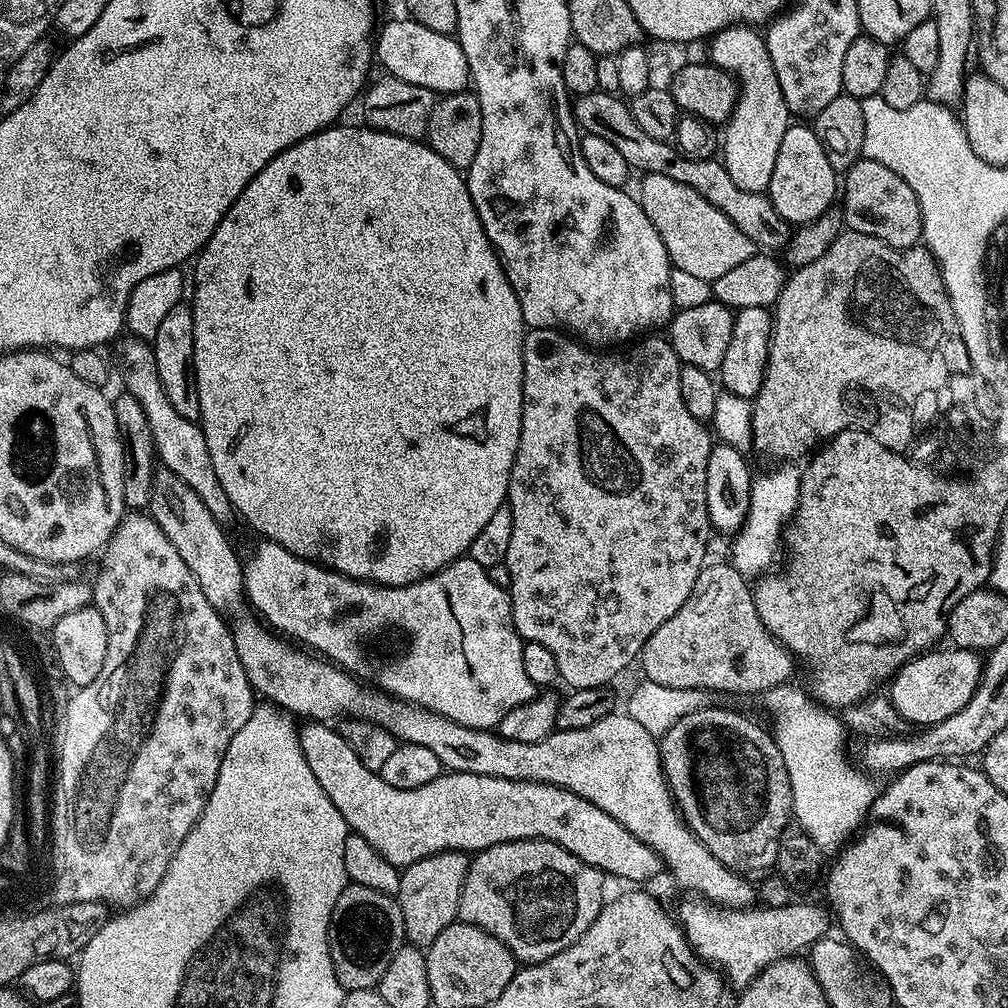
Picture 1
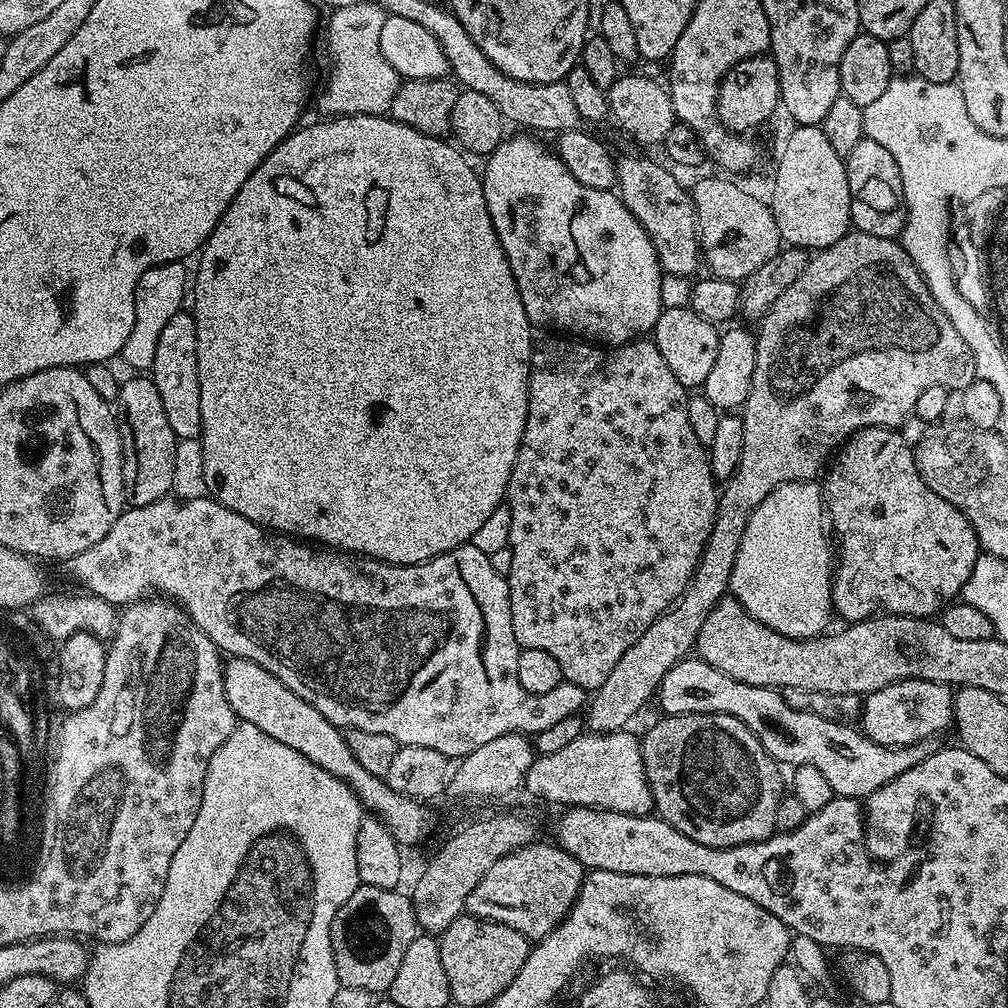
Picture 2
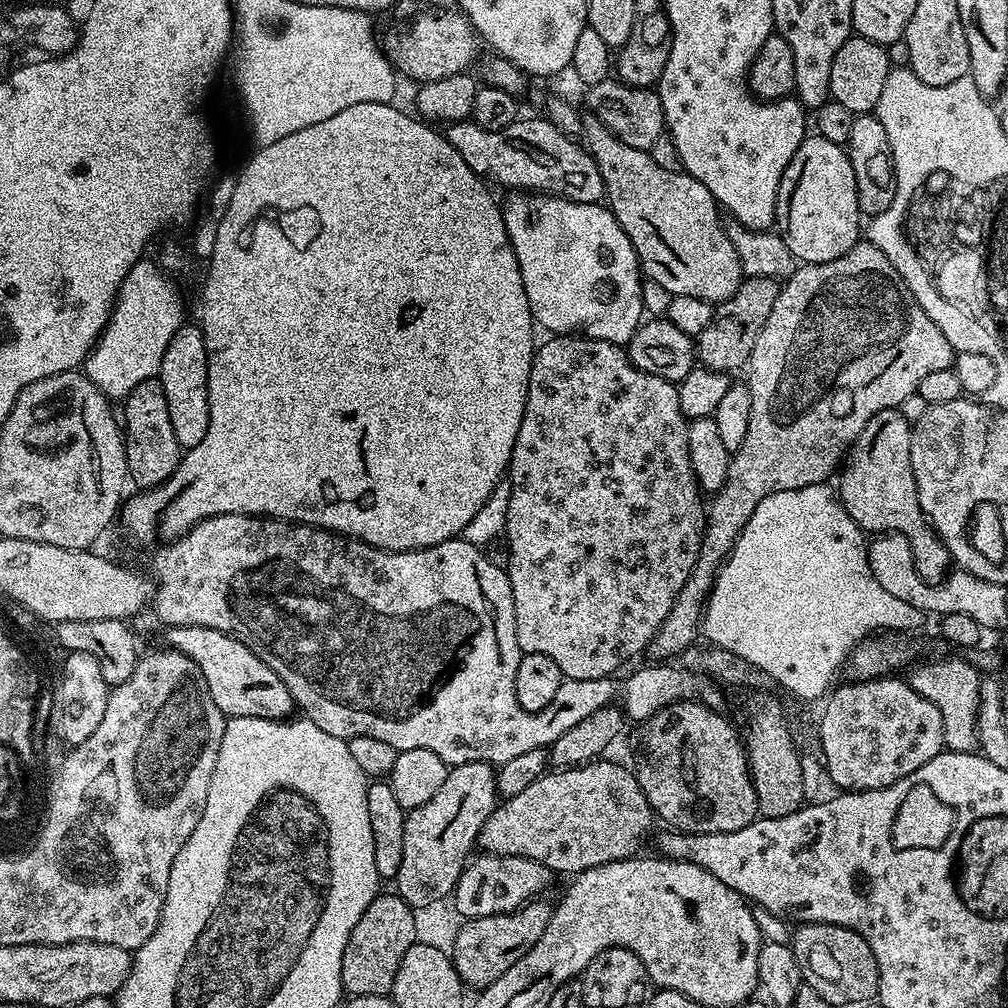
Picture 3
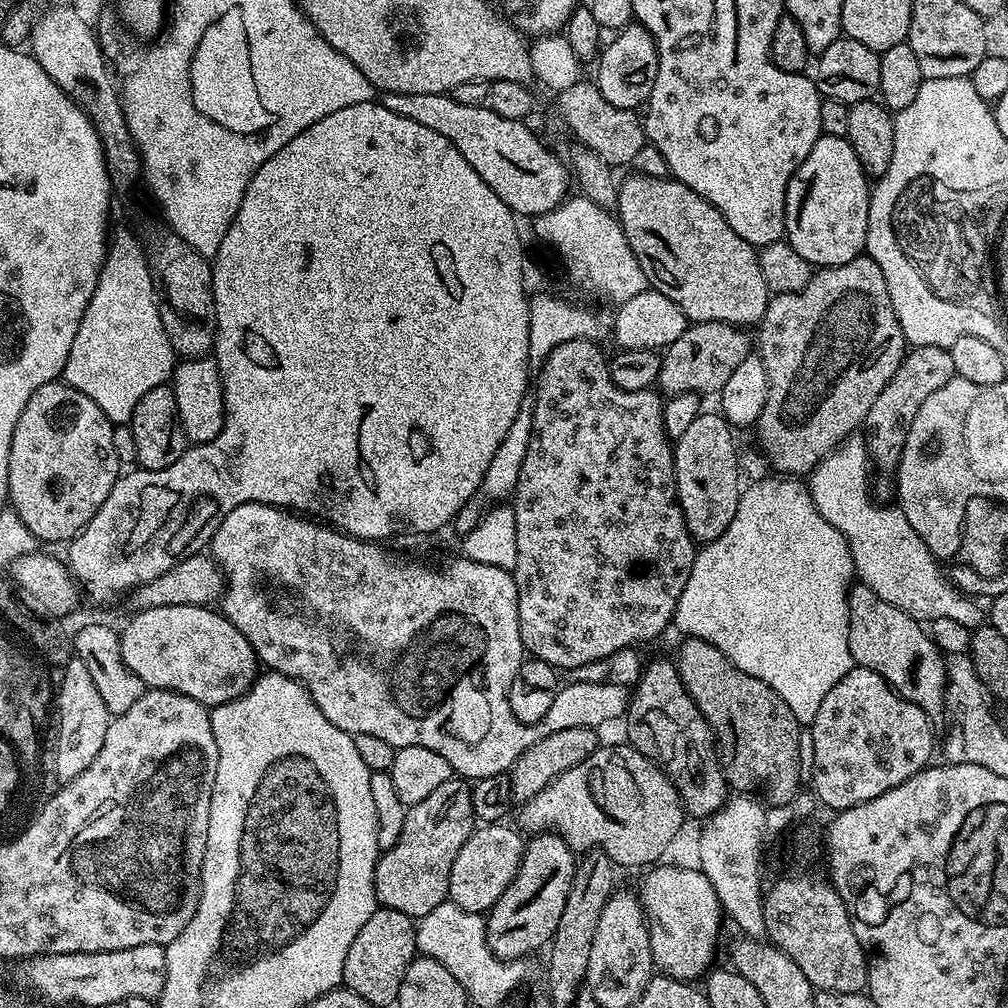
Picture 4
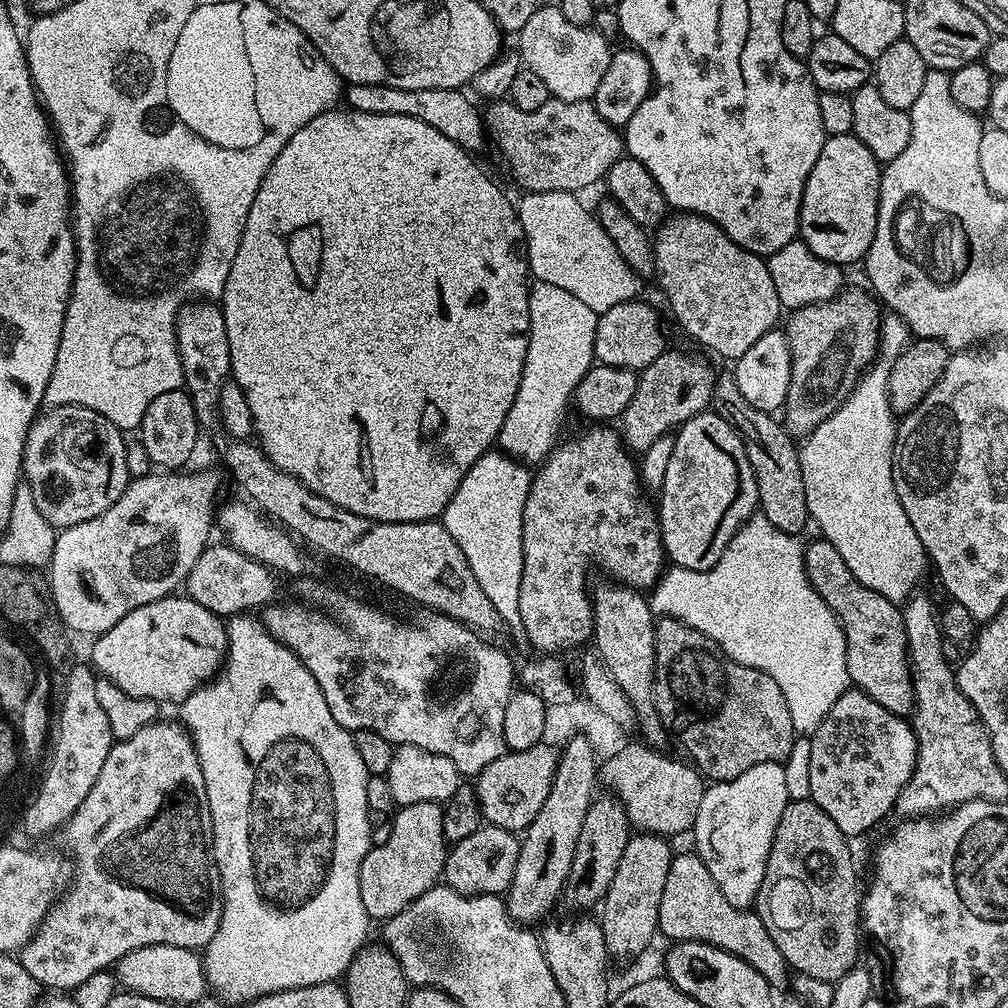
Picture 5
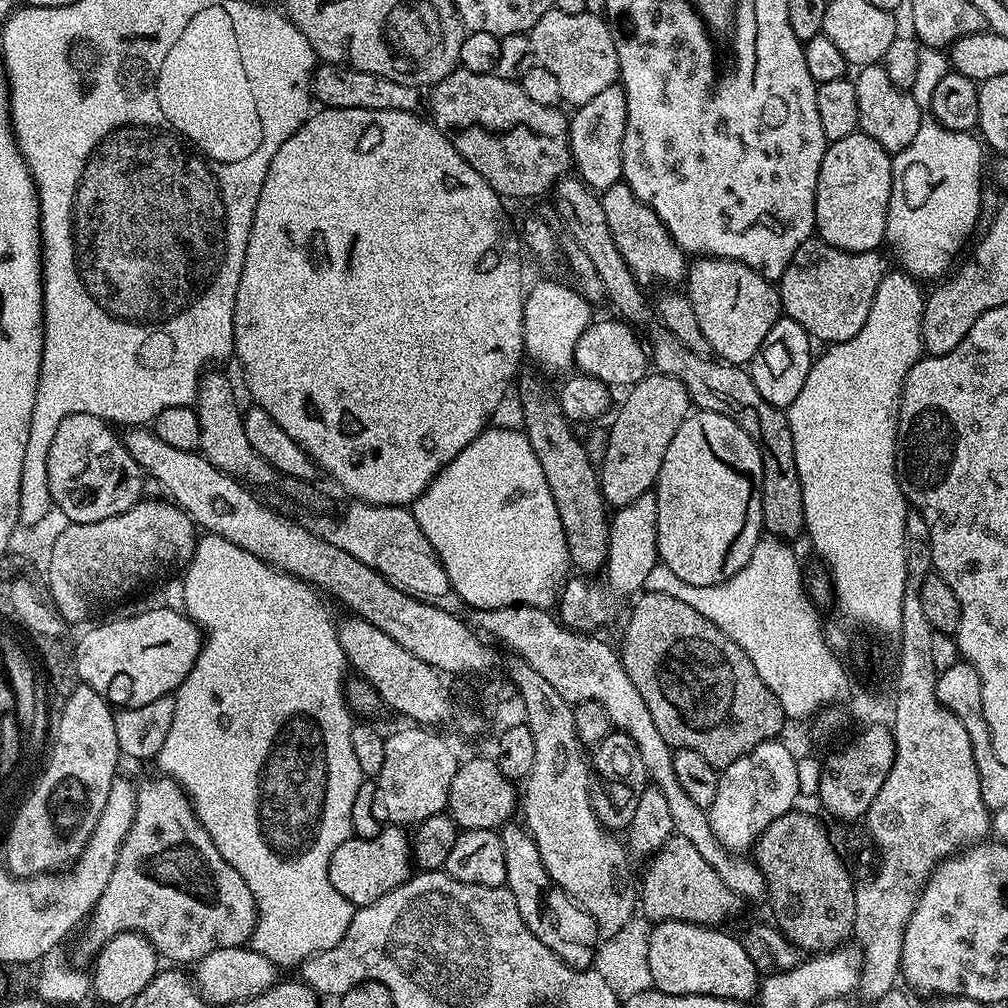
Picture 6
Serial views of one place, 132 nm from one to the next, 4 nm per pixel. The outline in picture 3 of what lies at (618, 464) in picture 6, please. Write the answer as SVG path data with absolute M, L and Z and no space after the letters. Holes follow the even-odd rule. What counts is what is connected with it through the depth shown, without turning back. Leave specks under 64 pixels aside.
M750 276L741 280L738 290L730 298L715 305L710 326L695 337L696 354L699 363L715 372L735 373L735 368L743 369L750 358L750 350L754 350L762 326L766 326L766 318L770 318L770 309L778 299L781 281Z

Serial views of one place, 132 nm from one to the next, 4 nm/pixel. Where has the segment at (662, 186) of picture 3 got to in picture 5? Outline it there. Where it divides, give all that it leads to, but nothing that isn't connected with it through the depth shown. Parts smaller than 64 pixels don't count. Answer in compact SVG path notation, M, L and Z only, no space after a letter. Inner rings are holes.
M672 214L654 232L652 253L656 259L657 277L661 276L660 288L672 307L672 316L688 336L693 336L704 348L725 356L735 362L762 338L762 334L773 331L782 315L778 294L770 278L768 261L750 250L738 246L714 222L704 216Z

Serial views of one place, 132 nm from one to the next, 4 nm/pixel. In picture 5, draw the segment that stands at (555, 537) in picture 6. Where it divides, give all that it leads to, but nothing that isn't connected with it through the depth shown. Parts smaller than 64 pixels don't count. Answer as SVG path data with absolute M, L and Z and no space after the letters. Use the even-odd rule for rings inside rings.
M490 450L482 458L478 458L478 462L474 462L474 466L470 466L470 470L466 474L466 478L462 478L462 482L458 486L458 490L450 498L450 502L444 507L442 513L442 523L462 552L465 554L466 562L469 563L470 570L474 572L474 578L478 580L478 586L482 588L482 593L486 594L490 602L497 608L498 614L501 616L505 625L519 625L520 615L518 614L518 590L522 582L522 510L526 506L526 498L528 491L532 485L533 473L520 461L512 459L511 456L505 455L500 450Z

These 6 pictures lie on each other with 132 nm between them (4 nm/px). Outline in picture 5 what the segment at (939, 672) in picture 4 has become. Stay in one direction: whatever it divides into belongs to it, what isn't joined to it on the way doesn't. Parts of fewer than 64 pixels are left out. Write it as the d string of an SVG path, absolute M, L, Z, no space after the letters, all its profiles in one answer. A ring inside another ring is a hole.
M815 538L804 547L804 573L817 594L840 621L846 638L848 679L878 706L907 717L916 705L912 672L908 669L908 643L901 605L862 586L829 540Z

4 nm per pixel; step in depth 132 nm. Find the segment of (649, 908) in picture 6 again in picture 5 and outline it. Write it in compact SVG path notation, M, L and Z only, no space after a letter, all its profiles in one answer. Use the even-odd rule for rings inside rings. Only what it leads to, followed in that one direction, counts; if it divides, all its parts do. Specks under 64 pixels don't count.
M695 851L673 855L670 874L666 874L666 886L662 889L662 902L658 905L656 926L658 932L672 942L693 940L713 944L715 948L742 958L742 962L754 966L773 989L780 990L783 984L785 987L789 983L789 966L782 958L782 950L774 946L774 938L770 938L760 915L755 910L729 904Z

